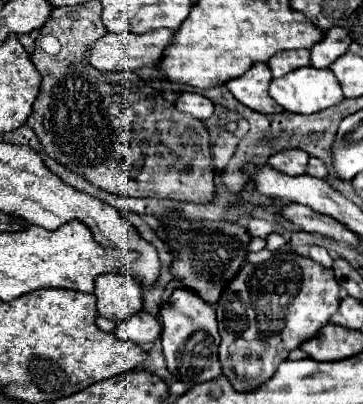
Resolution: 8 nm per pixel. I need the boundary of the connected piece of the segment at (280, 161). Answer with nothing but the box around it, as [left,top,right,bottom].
[269,148,309,176]

